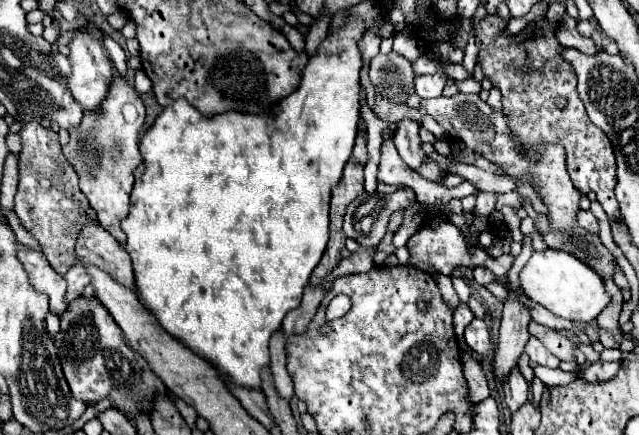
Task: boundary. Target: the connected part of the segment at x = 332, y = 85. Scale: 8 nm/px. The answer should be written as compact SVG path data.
M349 18L349 22L329 34L323 44L319 46L317 56L313 56L303 70L303 80L297 92L289 94L281 100L269 114L239 114L239 112L225 112L217 118L203 118L187 100L177 100L169 108L165 108L155 124L147 130L147 134L139 142L139 152L143 156L143 174L135 178L135 186L131 192L131 210L125 222L121 224L123 232L127 234L125 250L133 262L135 274L135 290L145 304L145 308L157 318L157 322L173 334L181 344L193 350L197 356L207 360L231 386L243 386L261 390L261 370L269 368L269 340L281 328L283 318L287 312L301 304L301 296L305 286L309 284L309 276L313 268L319 264L323 250L329 240L329 200L333 188L343 178L343 168L351 156L357 136L359 124L359 70L361 70L361 52L357 48L359 38L365 32L365 24L361 18Z

